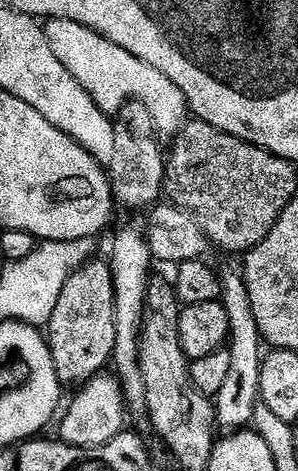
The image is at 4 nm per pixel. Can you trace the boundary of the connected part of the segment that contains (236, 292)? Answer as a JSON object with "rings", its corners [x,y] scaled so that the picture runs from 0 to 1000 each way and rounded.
{"rings":[[[795,573],[742,577],[738,584],[738,641],[765,665],[768,722],[765,722],[765,786],[755,807],[725,841],[718,841],[728,904],[758,919],[822,913],[852,890],[852,877],[869,862],[872,783],[886,760],[872,749],[879,718],[859,673],[826,628],[826,611],[812,586]]]}

